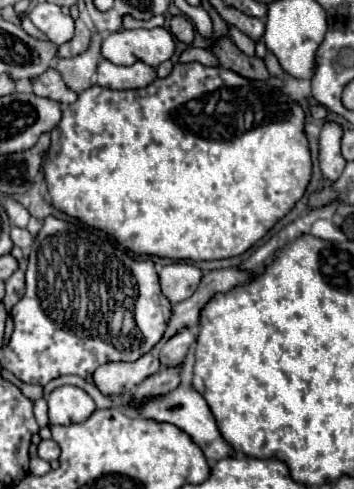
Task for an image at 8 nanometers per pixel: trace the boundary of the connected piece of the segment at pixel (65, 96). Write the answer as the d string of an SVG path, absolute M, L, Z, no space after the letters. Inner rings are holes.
M53 68L33 82L33 92L41 98L51 98L61 104L73 104L73 100L77 100L77 94L65 86L61 74Z

